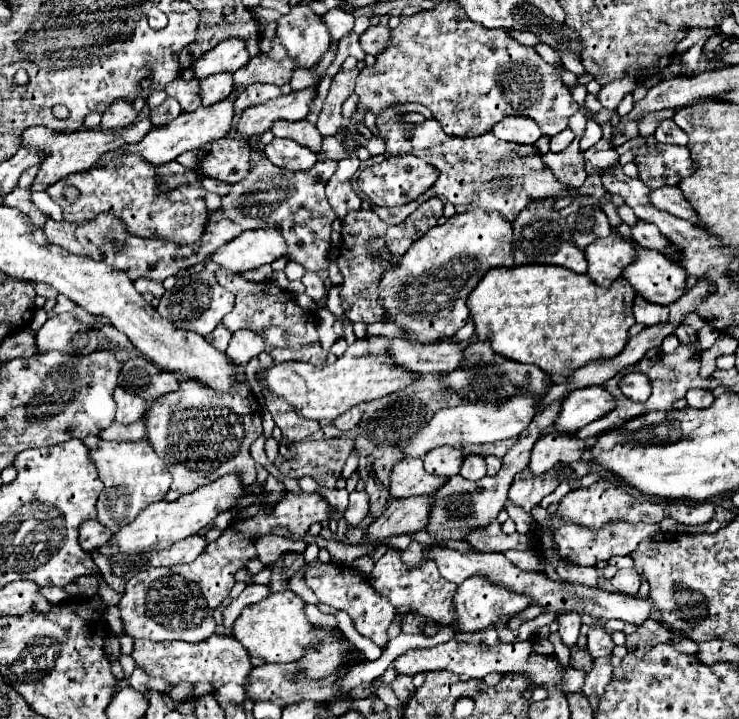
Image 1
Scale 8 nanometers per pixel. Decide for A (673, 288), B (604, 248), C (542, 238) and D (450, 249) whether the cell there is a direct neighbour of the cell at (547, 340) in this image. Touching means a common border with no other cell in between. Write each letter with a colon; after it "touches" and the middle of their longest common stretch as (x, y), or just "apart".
A: touches (630, 284)
B: touches (598, 284)
C: touches (553, 265)
D: touches (478, 282)

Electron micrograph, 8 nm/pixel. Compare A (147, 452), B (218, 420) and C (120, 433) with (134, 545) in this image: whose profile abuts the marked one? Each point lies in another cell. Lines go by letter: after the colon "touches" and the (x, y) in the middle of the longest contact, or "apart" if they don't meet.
A: touches (137, 514)
B: touches (208, 484)
C: apart

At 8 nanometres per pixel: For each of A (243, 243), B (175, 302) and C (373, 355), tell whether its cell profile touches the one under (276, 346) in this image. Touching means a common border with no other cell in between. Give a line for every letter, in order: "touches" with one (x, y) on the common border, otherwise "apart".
A: touches (230, 271)
B: touches (229, 291)
C: touches (301, 361)

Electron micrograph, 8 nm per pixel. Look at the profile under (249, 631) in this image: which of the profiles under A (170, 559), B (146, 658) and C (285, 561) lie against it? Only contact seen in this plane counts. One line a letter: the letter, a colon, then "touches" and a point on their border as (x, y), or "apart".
A: apart
B: touches (242, 646)
C: touches (279, 591)

